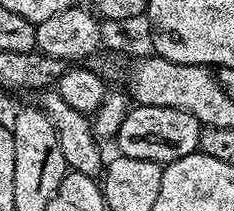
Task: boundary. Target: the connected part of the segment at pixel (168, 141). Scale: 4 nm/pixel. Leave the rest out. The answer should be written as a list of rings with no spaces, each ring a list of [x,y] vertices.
[[[138,104],[129,107],[126,118],[122,118],[122,126],[118,126],[118,134],[114,137],[115,151],[126,158],[146,158],[146,162],[169,164],[199,149],[201,127],[194,114],[186,114],[186,110]]]

